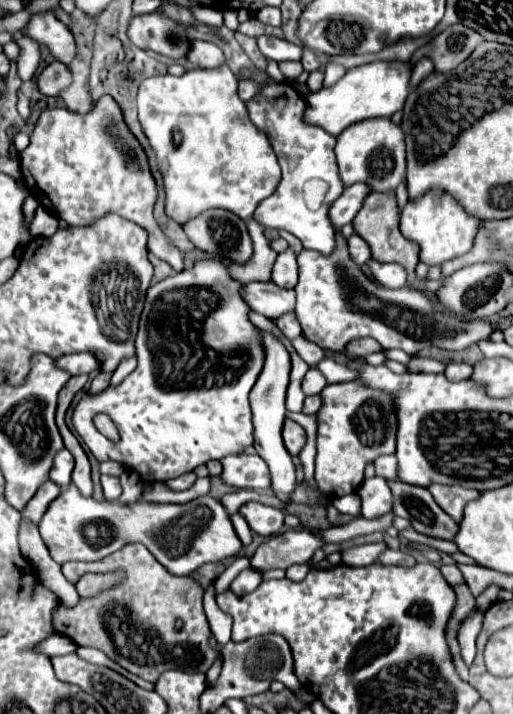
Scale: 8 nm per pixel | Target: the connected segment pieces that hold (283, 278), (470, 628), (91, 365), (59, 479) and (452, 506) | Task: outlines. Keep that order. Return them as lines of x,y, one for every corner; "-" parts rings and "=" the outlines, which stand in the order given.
292,250
278,254
274,268
272,268
272,282
280,288
294,288
296,286
298,264
296,264
296,254
=
476,608
476,612
470,612
460,630
458,630
458,644
460,644
460,654
464,658
464,662
470,666
470,662
474,662
474,654
476,654
476,636
482,628
482,620
484,620
484,610
=
80,352
80,354
66,354
56,358
54,366
60,370
66,370
70,376
80,376
80,374
90,374
92,370
96,370
98,360
92,354
=
62,448
54,456
54,464
52,464
52,470
50,470
50,480
56,482
58,486
66,488
70,484
72,470
74,470
74,458
72,458
72,454
66,448
=
434,484
434,486
428,486
428,488
432,490
432,496
438,502
438,506
450,518
454,518
456,524
464,516
466,502
472,502
472,500
476,500
480,496
478,490
466,490
462,486
442,486
442,484

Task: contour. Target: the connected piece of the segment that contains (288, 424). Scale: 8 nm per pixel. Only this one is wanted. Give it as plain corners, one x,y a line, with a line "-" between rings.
286,418
284,420
284,444
286,444
286,450
292,454
292,456
298,456
298,452
302,450
302,446
306,444
306,432
300,424
296,424
294,420

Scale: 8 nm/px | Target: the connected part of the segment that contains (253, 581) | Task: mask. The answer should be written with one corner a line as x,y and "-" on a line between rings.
246,568
246,570
242,570
236,578
234,578
234,582
230,584
230,588
236,592
236,594
246,594
246,592
252,592
260,582
262,582
262,572
260,570
256,570
256,568

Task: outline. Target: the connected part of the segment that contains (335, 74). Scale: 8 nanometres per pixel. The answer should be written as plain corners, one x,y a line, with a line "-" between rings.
328,62
326,64
326,78
324,78
324,86
326,88
330,88
330,86
334,86
342,76
344,76
344,72
346,72
346,68
344,66
338,66
338,64
332,64
332,62

